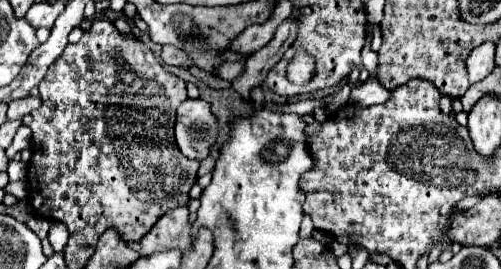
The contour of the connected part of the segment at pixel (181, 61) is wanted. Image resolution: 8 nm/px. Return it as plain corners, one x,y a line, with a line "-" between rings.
163,45
163,51
161,51
161,59
167,63
167,65
187,65
189,63
189,55
175,47
175,45

